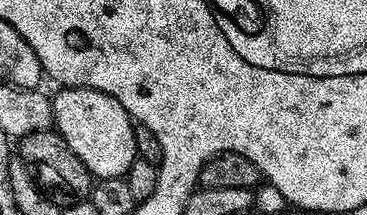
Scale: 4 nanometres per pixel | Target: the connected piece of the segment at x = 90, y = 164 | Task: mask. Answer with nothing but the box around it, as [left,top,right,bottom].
[51,86,138,179]

